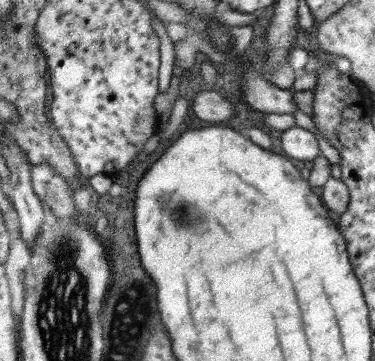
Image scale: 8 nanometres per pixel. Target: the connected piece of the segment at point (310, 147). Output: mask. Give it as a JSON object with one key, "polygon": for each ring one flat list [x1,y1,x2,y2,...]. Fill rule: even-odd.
{"polygon":[[294,125,282,131,279,141,288,159,311,161,320,157,316,139,307,129]]}

